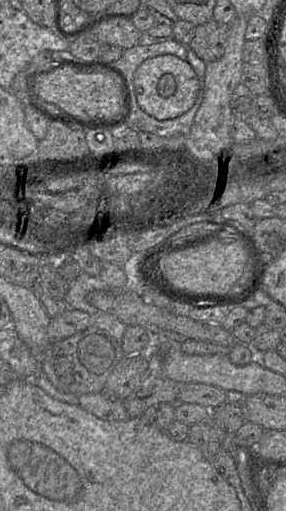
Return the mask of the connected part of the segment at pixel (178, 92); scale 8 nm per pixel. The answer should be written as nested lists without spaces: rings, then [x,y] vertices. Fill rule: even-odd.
[[[162,54],[144,60],[134,73],[134,92],[139,107],[157,120],[177,118],[189,111],[199,93],[199,79],[187,62],[173,54]]]

